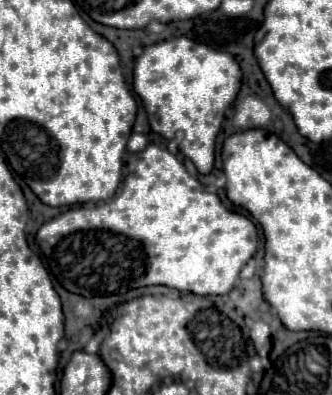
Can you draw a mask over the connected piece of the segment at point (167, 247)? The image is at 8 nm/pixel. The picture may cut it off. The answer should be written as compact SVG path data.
M149 144L143 152L127 158L127 176L115 193L115 198L97 208L71 208L59 218L45 222L37 234L35 244L43 254L49 274L73 294L85 298L121 294L139 286L163 284L199 296L227 294L239 276L241 266L257 250L255 224L231 210L227 210L217 194L209 194L201 182L187 174L185 166L165 148Z

